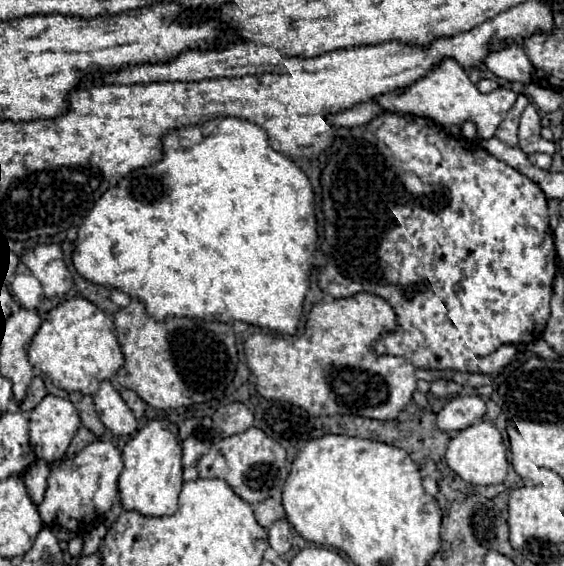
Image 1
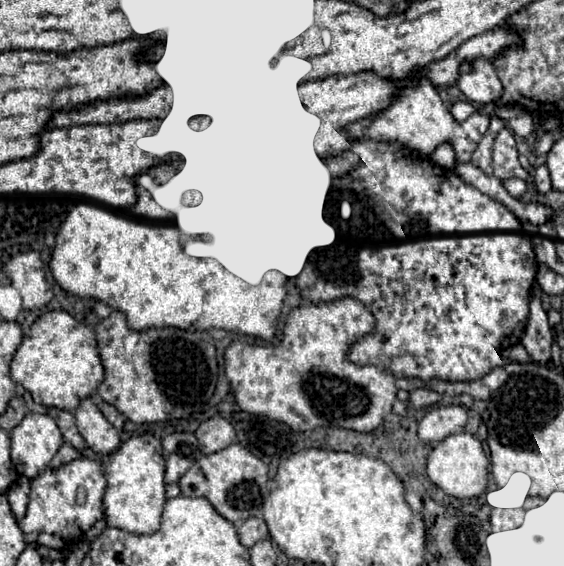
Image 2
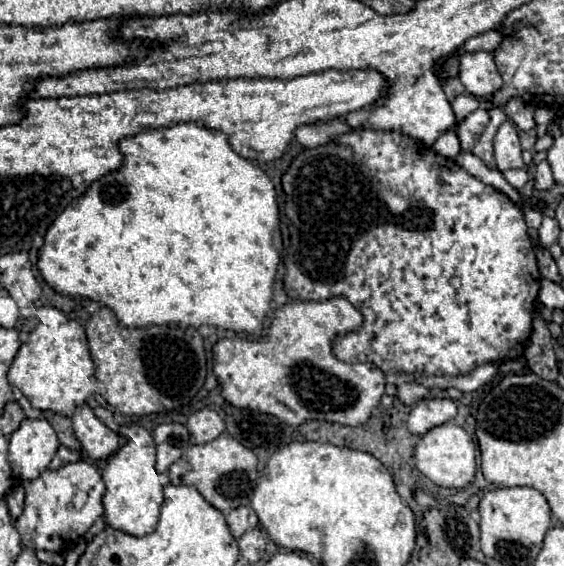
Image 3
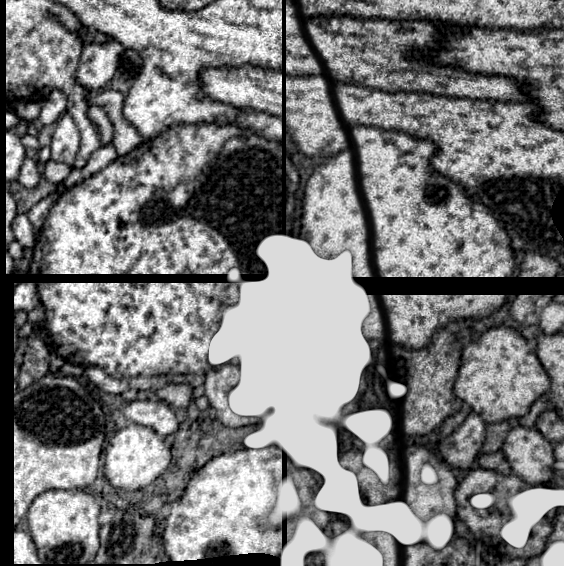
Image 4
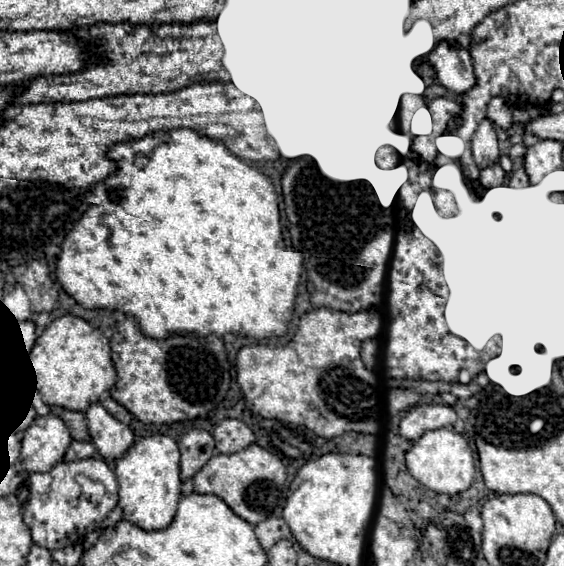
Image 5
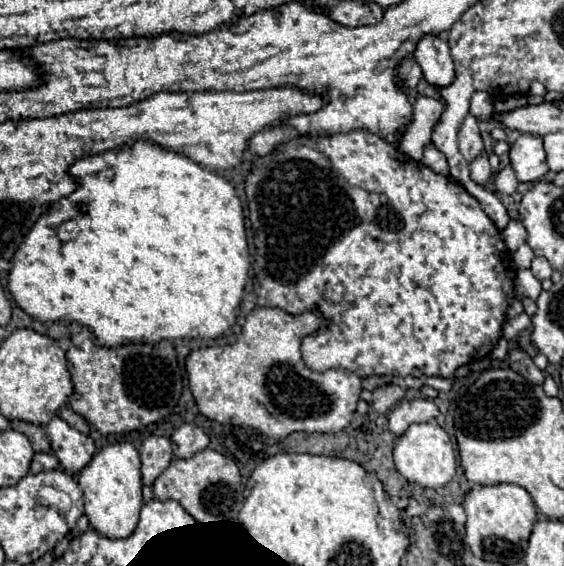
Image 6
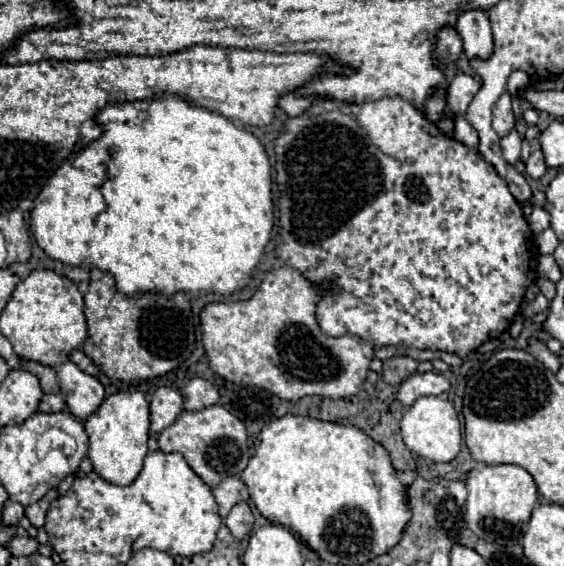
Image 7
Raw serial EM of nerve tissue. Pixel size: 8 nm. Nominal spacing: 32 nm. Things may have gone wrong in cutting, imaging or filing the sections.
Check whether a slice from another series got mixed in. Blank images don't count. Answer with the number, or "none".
none

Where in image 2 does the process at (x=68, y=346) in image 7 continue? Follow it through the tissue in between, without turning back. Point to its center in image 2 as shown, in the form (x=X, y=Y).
(x=60, y=363)

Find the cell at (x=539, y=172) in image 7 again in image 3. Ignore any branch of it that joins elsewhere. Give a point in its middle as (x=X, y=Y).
(x=543, y=181)

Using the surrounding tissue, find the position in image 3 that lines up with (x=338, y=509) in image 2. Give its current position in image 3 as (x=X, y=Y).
(x=327, y=500)

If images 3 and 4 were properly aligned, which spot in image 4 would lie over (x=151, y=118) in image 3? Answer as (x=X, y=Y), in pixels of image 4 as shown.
(x=397, y=120)

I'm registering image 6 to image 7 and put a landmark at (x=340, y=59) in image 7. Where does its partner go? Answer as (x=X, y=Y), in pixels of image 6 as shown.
(x=301, y=94)

